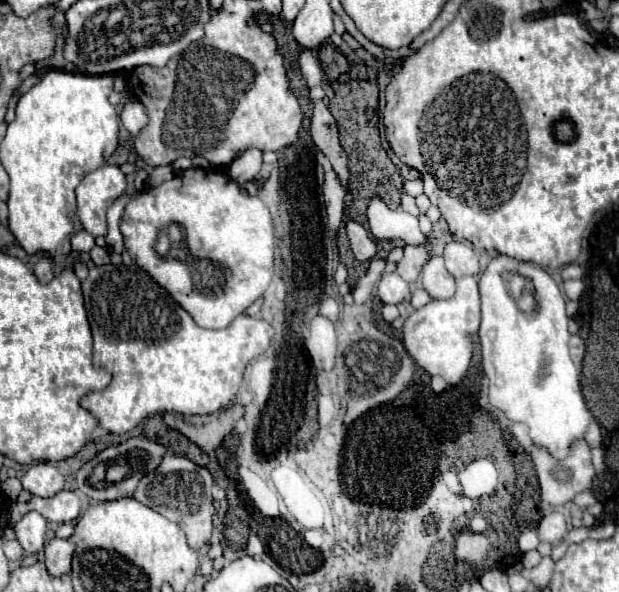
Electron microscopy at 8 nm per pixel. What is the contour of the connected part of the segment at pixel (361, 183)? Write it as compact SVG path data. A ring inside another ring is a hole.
M355 82L353 86L349 86L349 94L341 100L341 104L333 102L331 106L339 124L339 142L349 158L349 190L353 192L349 216L363 226L367 226L365 210L371 198L377 196L389 208L397 208L403 188L401 174L397 172L395 164L381 146L377 128L377 106L379 106L379 86L375 82ZM355 134L357 134L357 146L355 146Z

